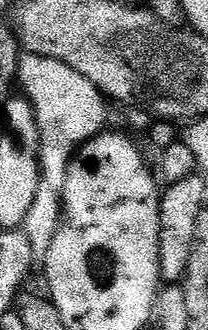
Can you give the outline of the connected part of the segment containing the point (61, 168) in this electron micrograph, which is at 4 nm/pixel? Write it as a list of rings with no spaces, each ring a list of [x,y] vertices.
[[[22,55],[17,66],[17,80],[20,91],[31,102],[35,118],[39,122],[41,181],[39,190],[35,190],[35,202],[31,202],[31,210],[25,219],[23,231],[27,242],[31,242],[34,261],[43,262],[61,225],[61,209],[69,164],[77,155],[77,149],[88,140],[100,136],[106,127],[107,100],[90,80],[83,78],[83,74],[71,70],[71,66],[55,58]]]

